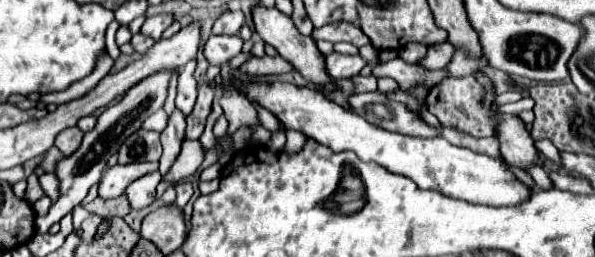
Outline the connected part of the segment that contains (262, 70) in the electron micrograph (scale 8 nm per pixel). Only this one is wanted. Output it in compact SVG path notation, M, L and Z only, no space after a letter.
M281 55L277 57L253 57L251 61L247 61L243 67L243 71L247 71L249 75L281 75L281 73L289 73L289 71L295 71L291 63L287 63Z

